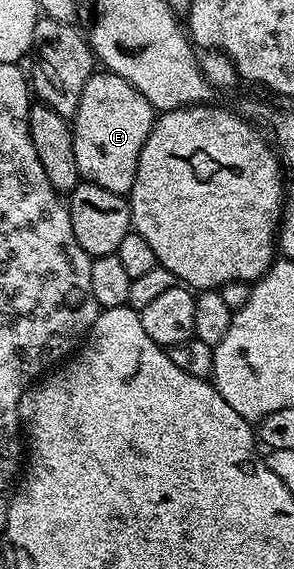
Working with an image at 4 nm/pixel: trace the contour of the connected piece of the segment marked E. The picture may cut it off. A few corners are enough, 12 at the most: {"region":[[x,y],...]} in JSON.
{"region":[[95,71],[71,118],[82,178],[134,192],[153,104]]}

